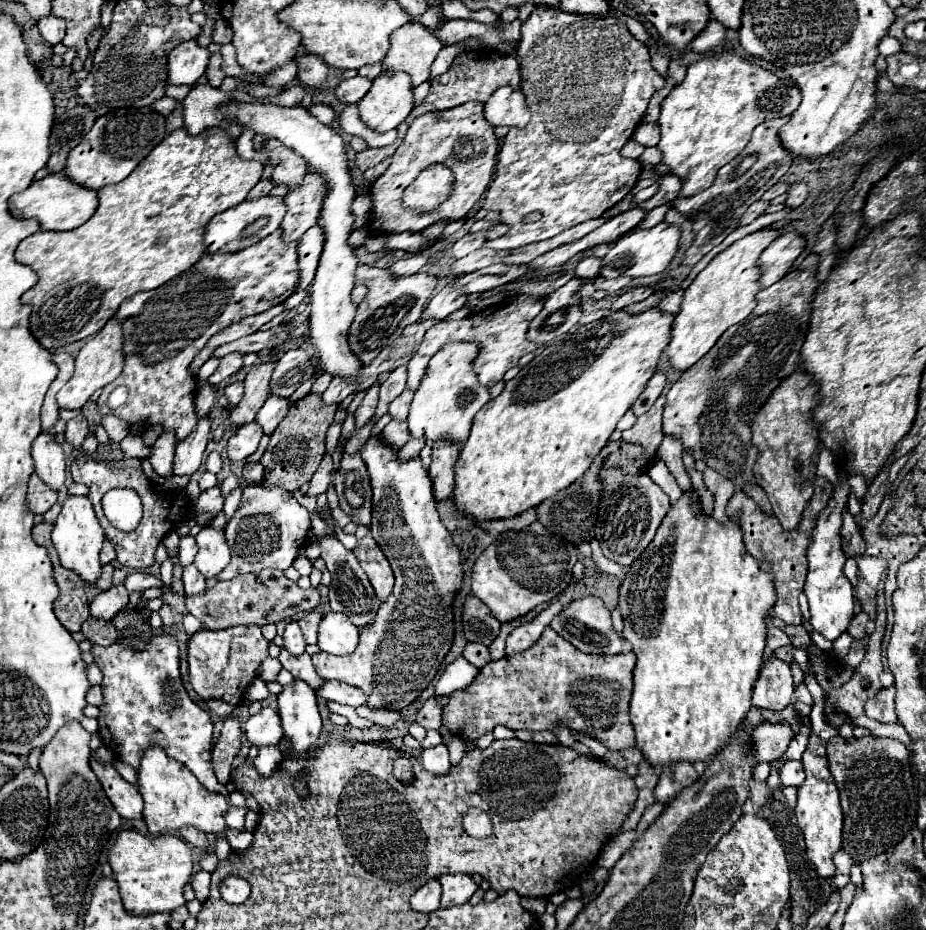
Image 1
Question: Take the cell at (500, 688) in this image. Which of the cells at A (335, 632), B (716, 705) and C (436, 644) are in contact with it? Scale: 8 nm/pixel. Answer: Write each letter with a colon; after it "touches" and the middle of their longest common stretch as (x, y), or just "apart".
A: apart
B: touches (631, 697)
C: apart

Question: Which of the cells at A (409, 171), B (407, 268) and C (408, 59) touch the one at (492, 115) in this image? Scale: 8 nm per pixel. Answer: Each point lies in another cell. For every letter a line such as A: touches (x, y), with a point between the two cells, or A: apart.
A: touches (486, 118)
B: apart
C: apart

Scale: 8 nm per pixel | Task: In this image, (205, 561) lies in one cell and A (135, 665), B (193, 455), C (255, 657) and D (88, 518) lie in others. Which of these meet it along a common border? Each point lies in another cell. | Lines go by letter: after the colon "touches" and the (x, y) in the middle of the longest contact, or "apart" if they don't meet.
A: apart
B: apart
C: apart
D: apart

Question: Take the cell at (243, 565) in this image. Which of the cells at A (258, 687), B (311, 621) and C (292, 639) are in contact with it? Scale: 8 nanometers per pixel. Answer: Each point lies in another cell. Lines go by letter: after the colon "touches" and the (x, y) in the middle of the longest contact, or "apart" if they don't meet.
A: apart
B: apart
C: apart

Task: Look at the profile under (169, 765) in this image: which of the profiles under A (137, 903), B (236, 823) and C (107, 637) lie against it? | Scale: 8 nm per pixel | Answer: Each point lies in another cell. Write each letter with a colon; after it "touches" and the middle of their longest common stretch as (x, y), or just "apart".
A: touches (163, 833)
B: touches (224, 817)
C: apart

